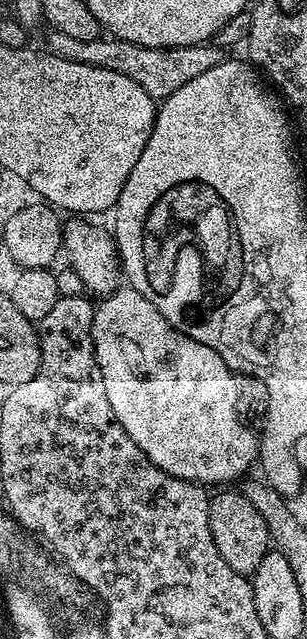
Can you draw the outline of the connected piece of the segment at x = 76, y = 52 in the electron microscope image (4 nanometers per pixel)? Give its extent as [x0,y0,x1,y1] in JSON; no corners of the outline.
[45,29,224,99]

